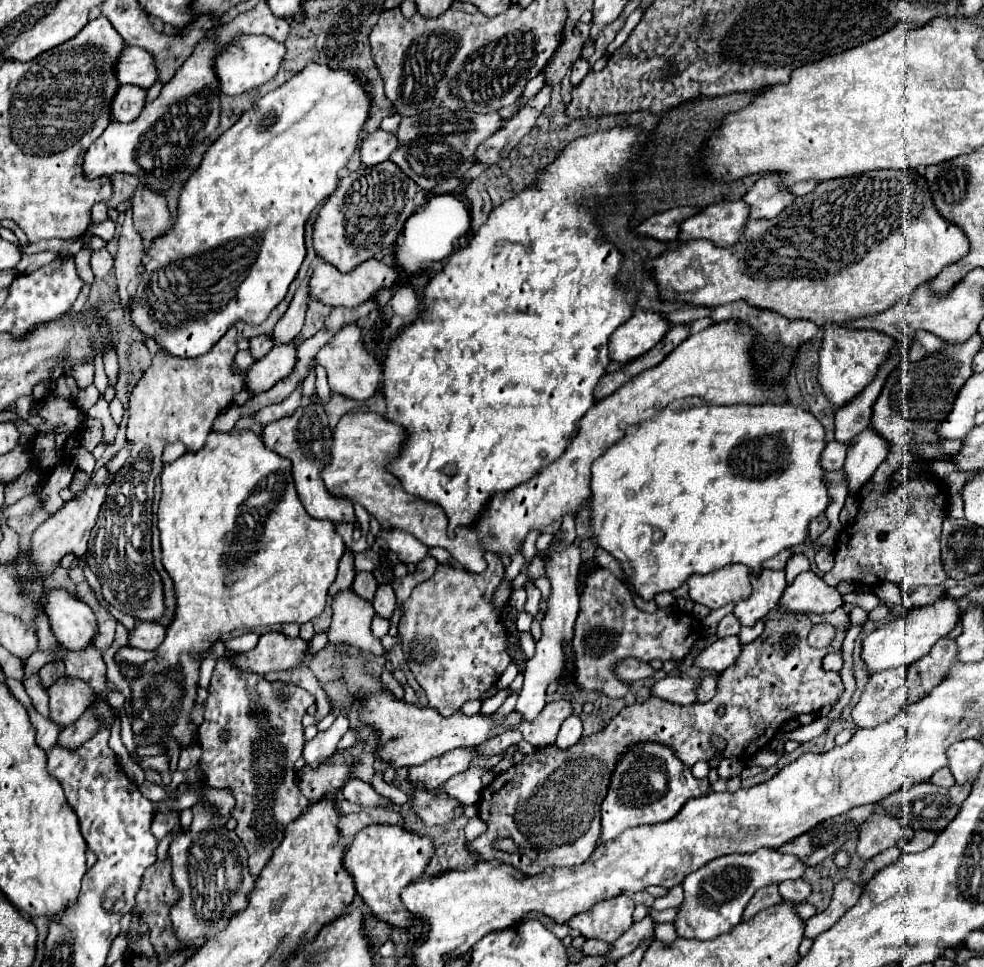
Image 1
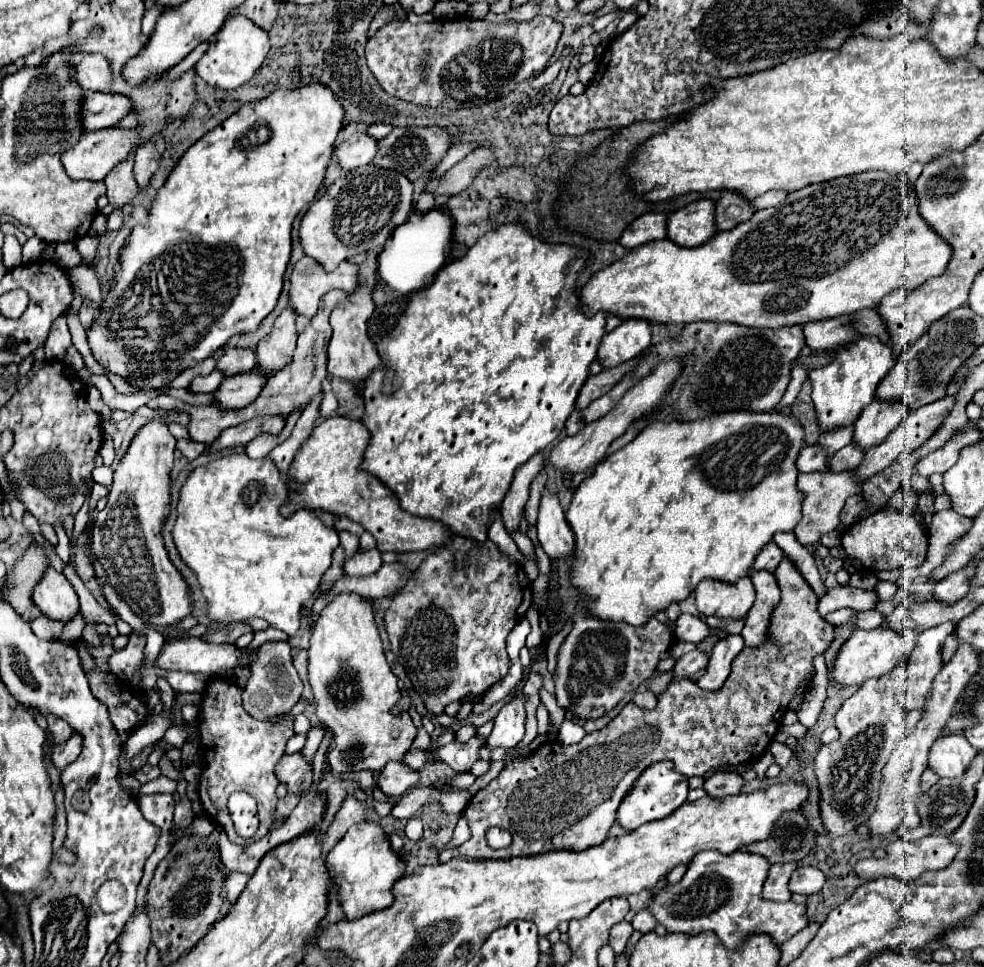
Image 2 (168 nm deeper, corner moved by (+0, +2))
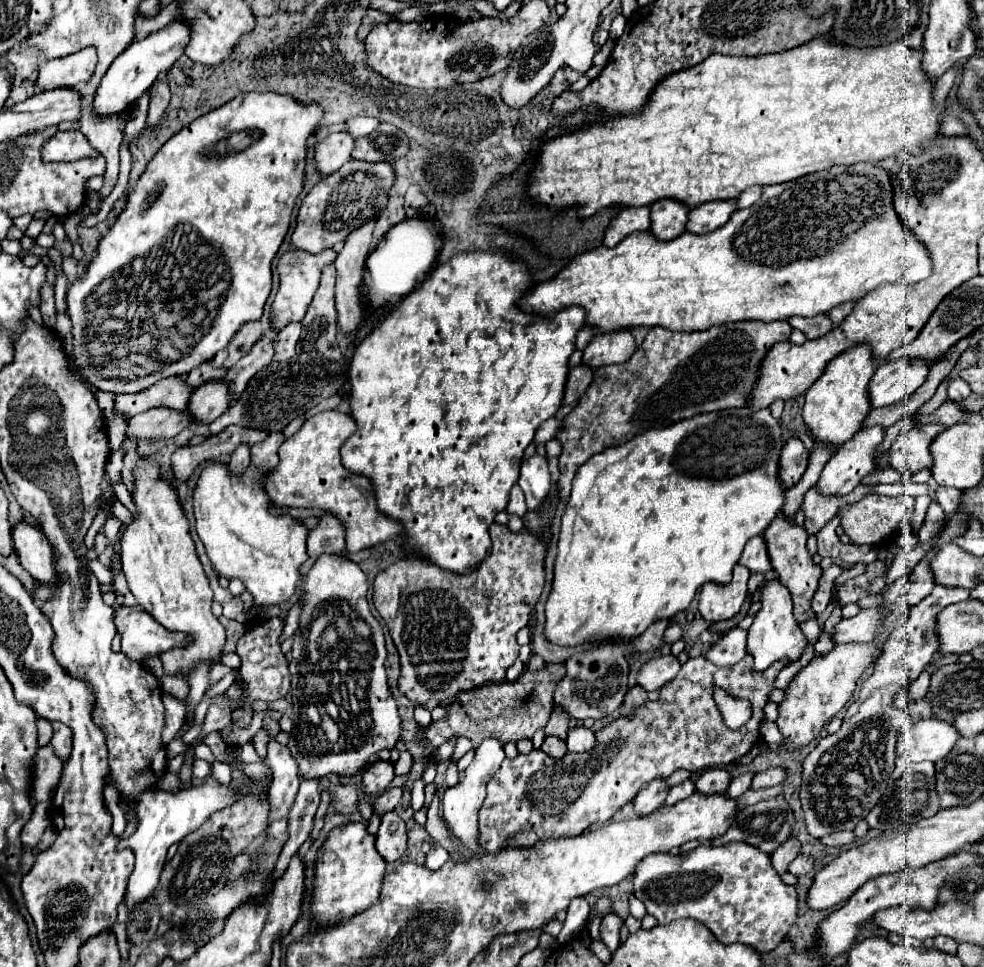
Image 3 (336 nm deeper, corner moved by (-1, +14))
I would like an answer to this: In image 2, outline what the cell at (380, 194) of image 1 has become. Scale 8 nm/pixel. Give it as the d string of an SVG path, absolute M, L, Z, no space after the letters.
M369 163L361 169L343 173L303 215L299 225L303 253L313 257L327 271L333 271L351 255L383 249L391 233L407 221L411 213L411 197L411 181L393 169L381 169Z

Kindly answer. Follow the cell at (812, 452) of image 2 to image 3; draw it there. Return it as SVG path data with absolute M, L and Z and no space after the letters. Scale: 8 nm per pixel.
M790 437L780 455L780 479L786 487L792 487L800 481L800 477L806 471L806 461L808 461L808 451L804 443L796 437Z

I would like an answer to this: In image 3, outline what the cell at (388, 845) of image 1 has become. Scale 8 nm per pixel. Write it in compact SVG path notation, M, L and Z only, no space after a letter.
M348 821L334 827L322 845L322 853L318 851L316 859L316 889L312 899L314 921L334 925L374 905L382 891L386 865L386 859L376 851L376 837L368 833L366 823Z

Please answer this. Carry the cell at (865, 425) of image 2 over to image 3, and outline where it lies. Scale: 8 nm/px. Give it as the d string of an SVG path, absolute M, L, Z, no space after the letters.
M900 359L894 363L880 363L868 385L872 409L888 407L910 397L926 381L928 371L924 361Z

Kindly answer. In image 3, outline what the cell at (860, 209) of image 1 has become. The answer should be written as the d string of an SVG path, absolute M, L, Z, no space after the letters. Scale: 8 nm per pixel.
M856 163L848 167L832 167L826 171L816 171L810 175L804 175L794 181L778 183L778 185L768 185L764 187L764 193L760 201L756 201L752 207L738 209L734 217L716 231L698 235L698 233L682 233L682 237L676 237L672 241L660 241L656 239L650 231L636 231L628 235L624 241L620 241L616 247L598 247L592 251L586 251L578 257L574 257L554 279L538 283L526 301L522 301L522 309L534 309L534 313L552 313L554 309L570 307L570 305L580 305L586 309L586 323L594 325L598 333L604 331L616 331L616 329L632 329L638 325L662 325L666 329L682 329L682 331L692 331L692 329L708 329L710 325L720 325L720 323L732 323L732 321L748 321L748 319L758 319L758 321L782 321L792 315L800 317L812 317L818 313L828 313L832 307L844 303L844 301L858 301L862 299L868 291L886 285L886 283L916 283L932 275L934 261L930 251L926 249L924 243L912 235L904 223L900 221L896 209L894 209L894 187L890 181L890 173L884 171L882 167L874 163Z

